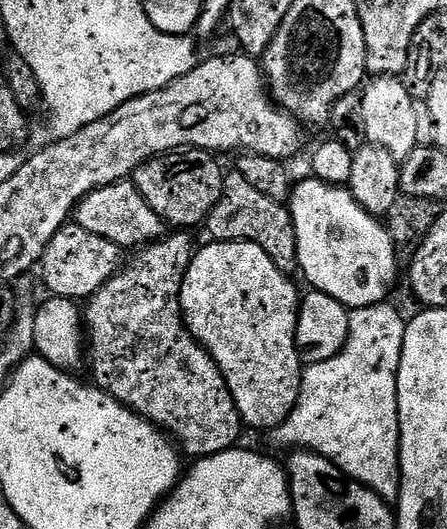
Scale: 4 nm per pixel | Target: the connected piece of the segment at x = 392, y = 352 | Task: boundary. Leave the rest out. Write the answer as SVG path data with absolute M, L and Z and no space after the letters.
M390 304L350 311L345 348L335 358L310 364L302 371L297 404L275 432L279 443L318 452L386 502L396 501L401 494L397 375L407 323Z

